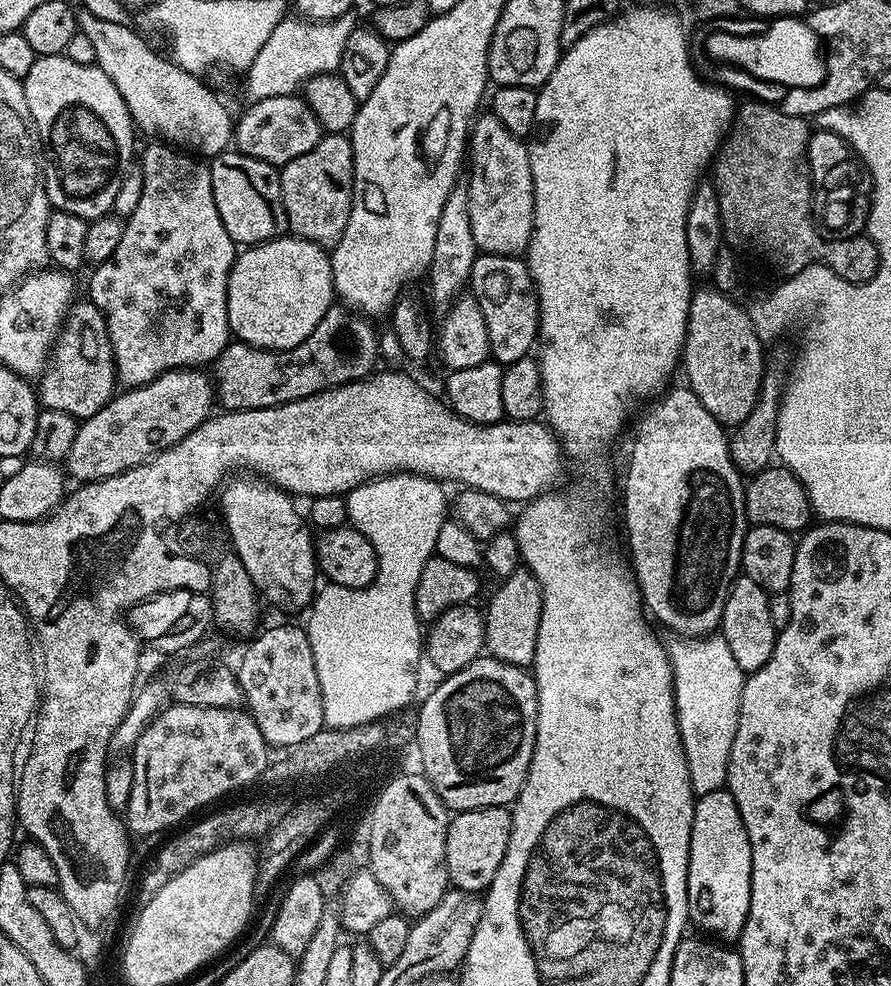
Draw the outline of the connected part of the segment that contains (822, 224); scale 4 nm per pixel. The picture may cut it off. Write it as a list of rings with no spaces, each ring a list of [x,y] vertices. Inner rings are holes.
[[[813,131],[808,137],[808,168],[812,171],[812,211],[817,225],[829,237],[859,237],[867,229],[868,212],[872,208],[872,178],[868,169],[853,155],[851,143],[837,132]]]

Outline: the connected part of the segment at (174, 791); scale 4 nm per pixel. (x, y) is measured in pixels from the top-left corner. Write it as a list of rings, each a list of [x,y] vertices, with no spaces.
[[[172,702],[144,727],[135,748],[130,752],[134,786],[130,789],[130,802],[126,809],[126,827],[133,837],[152,836],[155,832],[167,833],[193,814],[212,806],[207,804],[214,803],[219,796],[235,788],[244,788],[263,777],[264,769],[270,763],[270,745],[262,738],[262,730],[258,730],[251,715],[247,711],[240,711],[239,707],[190,706]]]

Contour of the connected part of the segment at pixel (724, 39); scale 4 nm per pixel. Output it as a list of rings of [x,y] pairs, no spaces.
[[[781,16],[781,17],[775,17],[769,24],[771,24],[762,34],[762,36],[748,36],[744,38],[740,34],[732,34],[730,32],[716,32],[709,36],[707,42],[706,42],[706,50],[709,54],[709,56],[718,61],[722,62],[724,64],[732,64],[738,68],[742,68],[746,70],[750,75],[754,76],[758,80],[762,80],[764,82],[772,82],[774,84],[780,84],[782,85],[782,88],[816,88],[820,85],[823,85],[824,79],[827,76],[827,61],[824,55],[824,50],[822,47],[822,41],[820,37],[817,35],[817,33],[813,30],[812,27],[807,23],[805,19],[802,19],[801,17],[793,17],[793,16]]]

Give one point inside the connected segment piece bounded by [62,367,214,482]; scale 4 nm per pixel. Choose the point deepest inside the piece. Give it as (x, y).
(132, 428)

